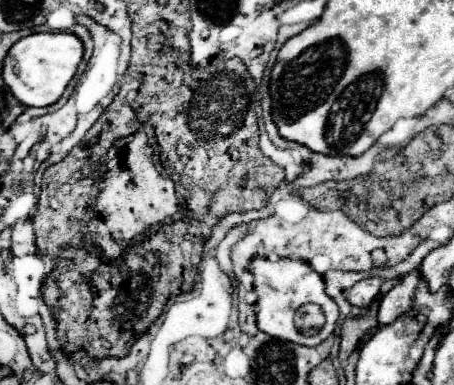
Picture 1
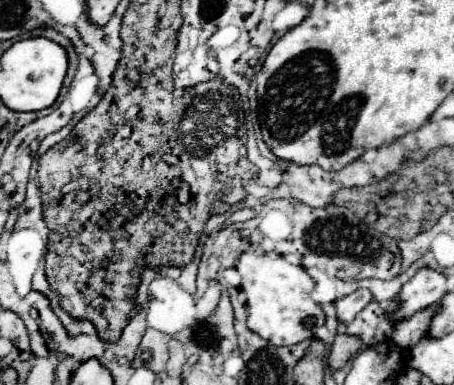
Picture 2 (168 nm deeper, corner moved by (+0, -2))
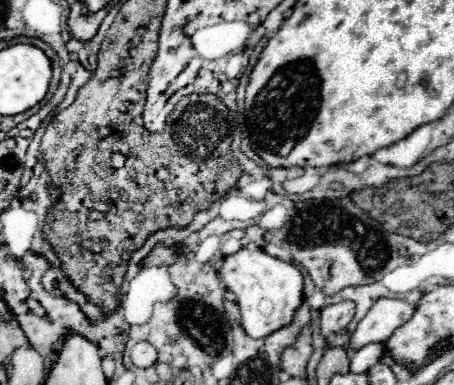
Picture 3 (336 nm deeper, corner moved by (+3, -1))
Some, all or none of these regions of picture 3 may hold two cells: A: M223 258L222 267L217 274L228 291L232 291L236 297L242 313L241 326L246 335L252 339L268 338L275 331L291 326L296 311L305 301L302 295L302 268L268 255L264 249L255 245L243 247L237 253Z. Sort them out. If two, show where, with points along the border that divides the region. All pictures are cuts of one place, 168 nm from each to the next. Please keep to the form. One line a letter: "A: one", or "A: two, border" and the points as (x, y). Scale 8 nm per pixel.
A: one

